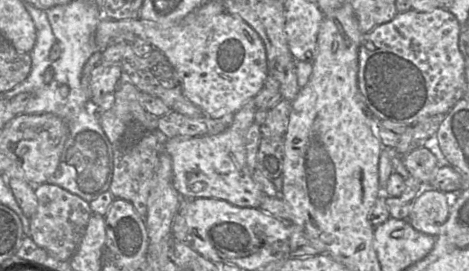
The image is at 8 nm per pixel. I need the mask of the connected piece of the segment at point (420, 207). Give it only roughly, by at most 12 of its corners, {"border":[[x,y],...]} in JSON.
{"border":[[432,187],[417,196],[408,221],[437,237],[452,198]]}

